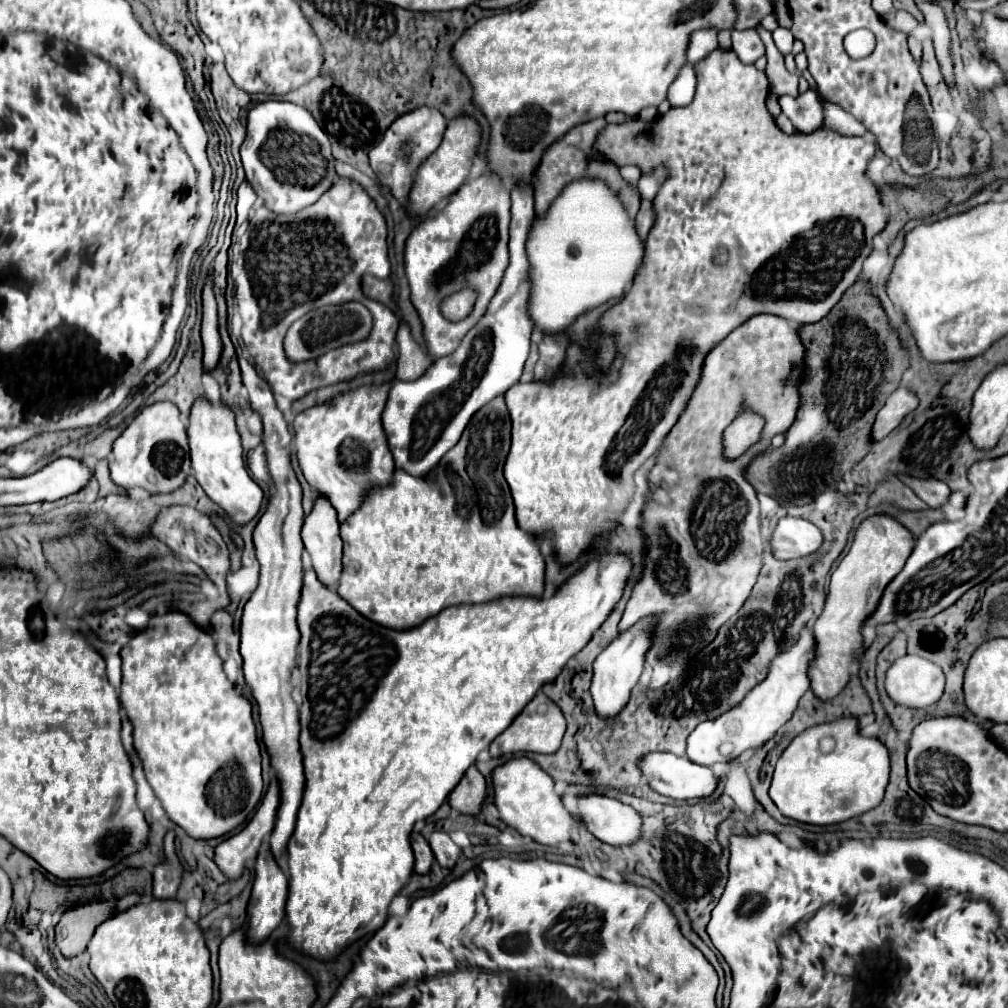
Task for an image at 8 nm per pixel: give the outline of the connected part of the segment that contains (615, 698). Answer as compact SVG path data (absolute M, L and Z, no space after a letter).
M648 615L648 619L640 619L636 627L622 631L594 661L594 679L592 679L592 699L596 705L598 715L602 717L612 717L616 715L628 701L630 689L636 685L644 663L646 663L646 653L654 645L654 631L658 625L658 617Z

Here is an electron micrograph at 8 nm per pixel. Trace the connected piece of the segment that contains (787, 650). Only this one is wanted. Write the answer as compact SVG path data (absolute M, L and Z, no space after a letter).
M806 625L802 627L798 639L790 647L782 647L782 651L774 655L766 679L758 683L742 699L742 703L718 715L716 719L708 719L700 723L690 733L686 741L686 757L698 765L712 765L712 763L730 761L738 757L740 753L744 753L746 749L764 745L780 729L780 725L784 725L792 717L798 705L798 699L810 689L810 679L808 679L810 669L808 667L814 661L816 651L818 651L818 645L814 643L812 625Z

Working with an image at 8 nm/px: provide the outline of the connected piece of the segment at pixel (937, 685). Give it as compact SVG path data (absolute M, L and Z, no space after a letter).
M904 655L892 663L886 671L888 695L904 707L930 707L944 693L944 671L918 655Z

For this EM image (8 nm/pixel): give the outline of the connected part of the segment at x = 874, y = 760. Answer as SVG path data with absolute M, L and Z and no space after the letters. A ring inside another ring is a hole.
M838 717L830 723L814 725L792 739L778 759L770 795L780 813L790 819L832 825L874 809L884 797L888 775L890 753L886 745L878 737L862 735L856 717ZM824 737L836 741L830 753L820 749Z

